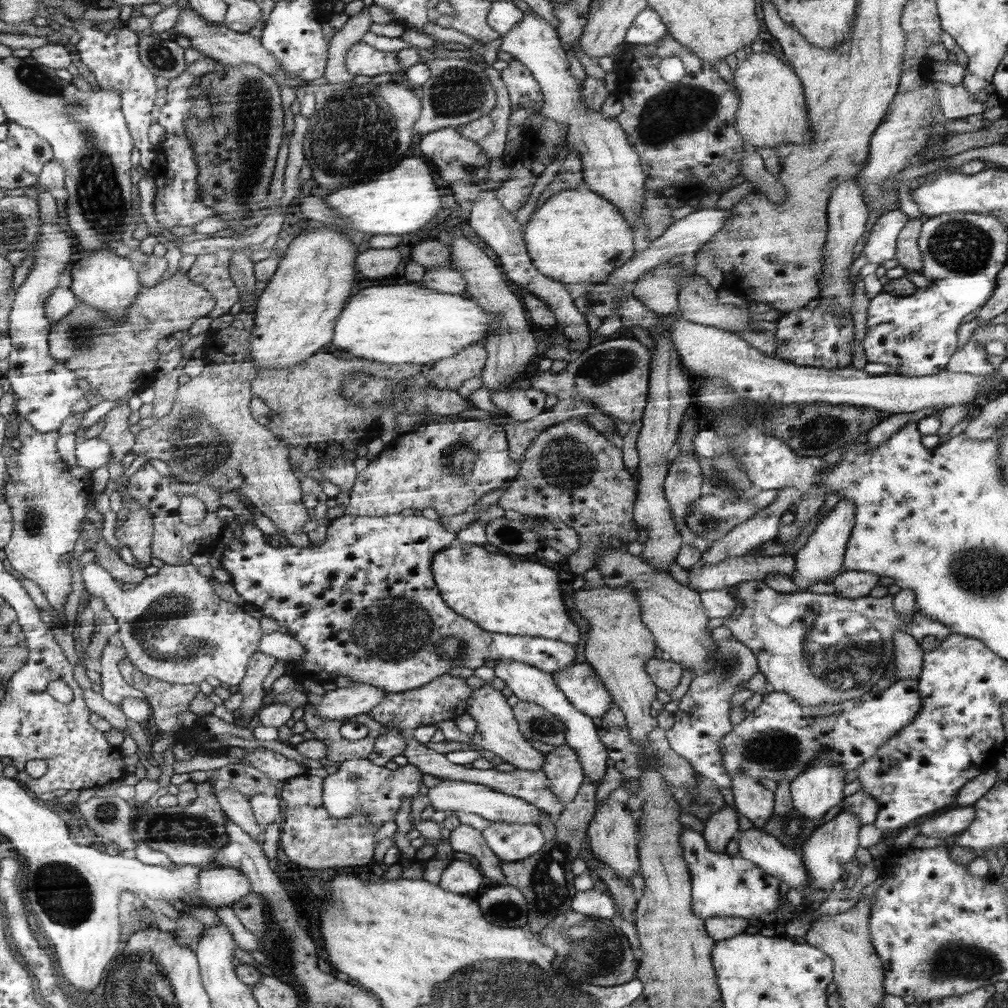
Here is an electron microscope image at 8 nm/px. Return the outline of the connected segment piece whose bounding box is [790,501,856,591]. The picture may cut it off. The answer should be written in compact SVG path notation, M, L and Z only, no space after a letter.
M840 501L819 522L806 544L794 555L795 569L790 578L799 586L799 590L806 591L810 585L823 582L830 575L838 575L844 570L845 550L852 538L855 523L855 506L852 501Z

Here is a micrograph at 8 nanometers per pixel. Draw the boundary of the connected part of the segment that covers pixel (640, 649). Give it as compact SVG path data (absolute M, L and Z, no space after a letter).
M606 584L592 589L571 590L574 608L588 621L590 631L586 638L584 656L587 663L597 673L602 685L608 690L611 700L624 713L625 723L635 744L645 744L653 732L656 718L652 712L652 700L656 700L658 688L649 672L646 661L654 658L656 640L653 632L642 621L642 608L635 590L628 585L608 588Z

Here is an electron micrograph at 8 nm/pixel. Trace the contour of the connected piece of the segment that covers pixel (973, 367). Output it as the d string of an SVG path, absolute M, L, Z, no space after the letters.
M969 340L951 356L946 370L965 372L989 377L996 373L994 366L986 359L988 353L976 341Z

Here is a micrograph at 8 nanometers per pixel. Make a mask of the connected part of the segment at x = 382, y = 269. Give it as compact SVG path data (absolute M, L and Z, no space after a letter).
M386 248L386 250L374 249L362 252L358 256L358 272L362 272L366 278L384 278L396 272L396 266L402 262L400 252L396 248Z

